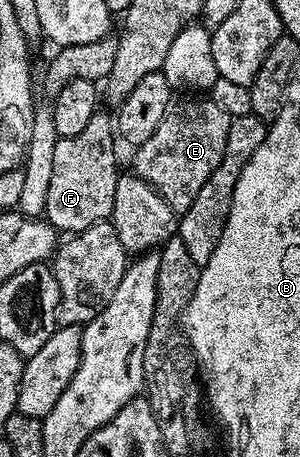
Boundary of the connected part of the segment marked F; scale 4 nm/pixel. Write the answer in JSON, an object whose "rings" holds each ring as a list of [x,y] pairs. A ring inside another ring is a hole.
{"rings":[[[99,110],[92,114],[81,134],[64,136],[56,142],[44,218],[59,233],[83,232],[88,230],[88,226],[96,226],[96,222],[110,220],[112,202],[116,202],[116,182],[120,175],[114,140],[116,128],[111,113],[109,116],[105,110]]]}

